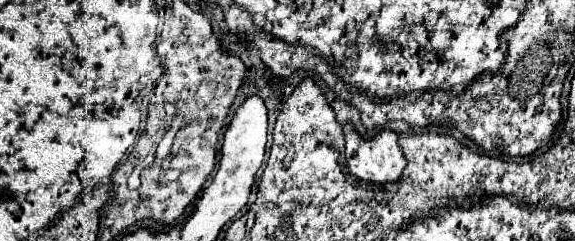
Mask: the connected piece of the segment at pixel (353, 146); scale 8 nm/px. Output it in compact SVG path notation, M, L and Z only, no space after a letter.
M345 125L343 133L345 133L345 159L347 159L347 167L349 167L351 175L355 175L363 181L373 181L373 183L393 183L393 181L401 179L407 159L397 143L397 139L399 139L397 133L385 129L371 141L361 139L357 135L357 131L353 129L353 125Z

